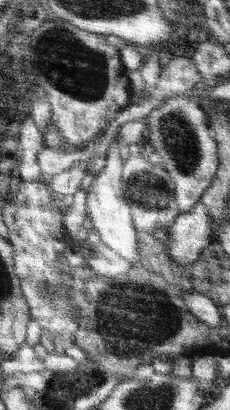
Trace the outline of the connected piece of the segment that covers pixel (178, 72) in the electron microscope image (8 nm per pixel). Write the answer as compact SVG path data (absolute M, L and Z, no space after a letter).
M177 57L161 68L156 87L160 95L168 98L186 93L200 82L200 72L192 59Z

